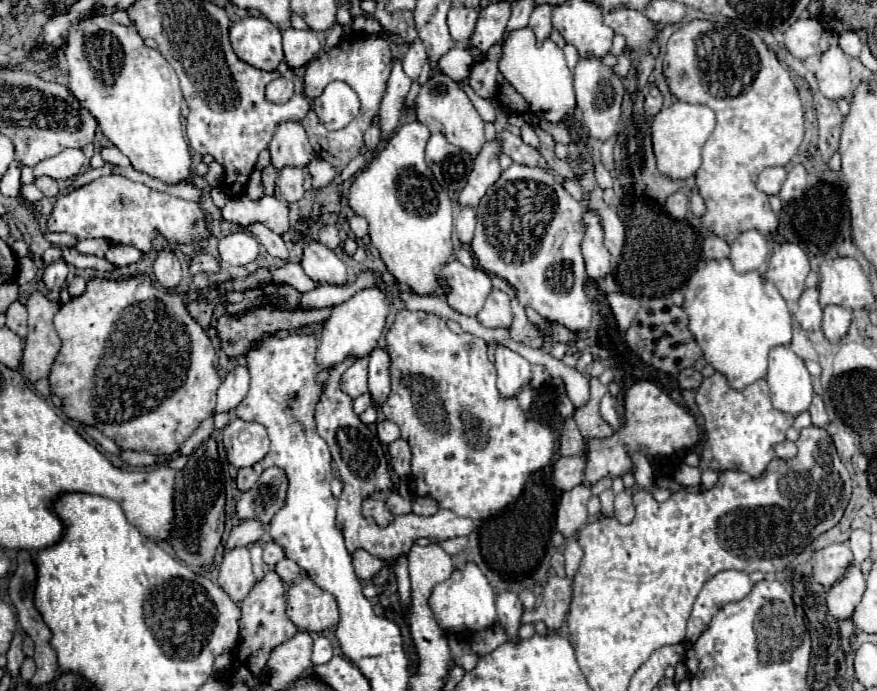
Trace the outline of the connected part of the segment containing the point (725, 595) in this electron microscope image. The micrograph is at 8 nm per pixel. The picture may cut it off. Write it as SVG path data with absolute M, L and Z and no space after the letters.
M721 571L709 579L693 605L693 613L687 623L687 643L695 643L713 615L727 603L745 599L751 587L753 583L743 571Z

